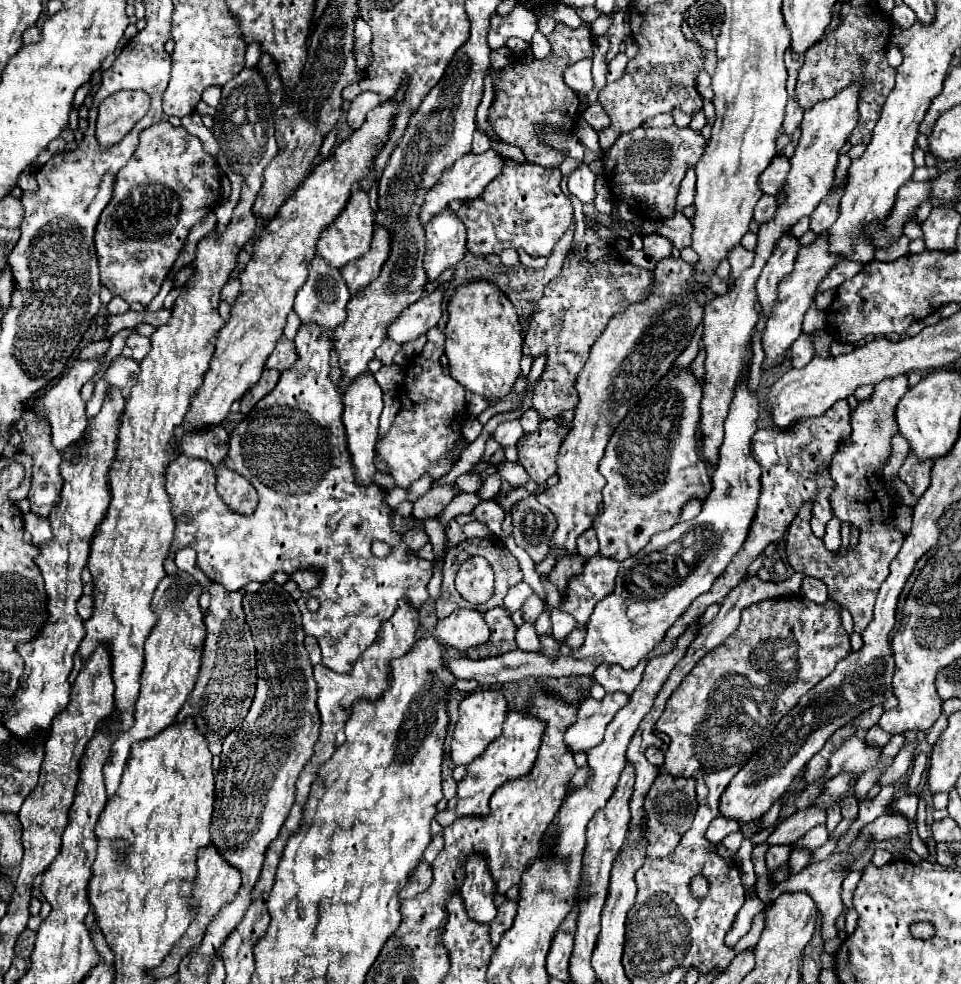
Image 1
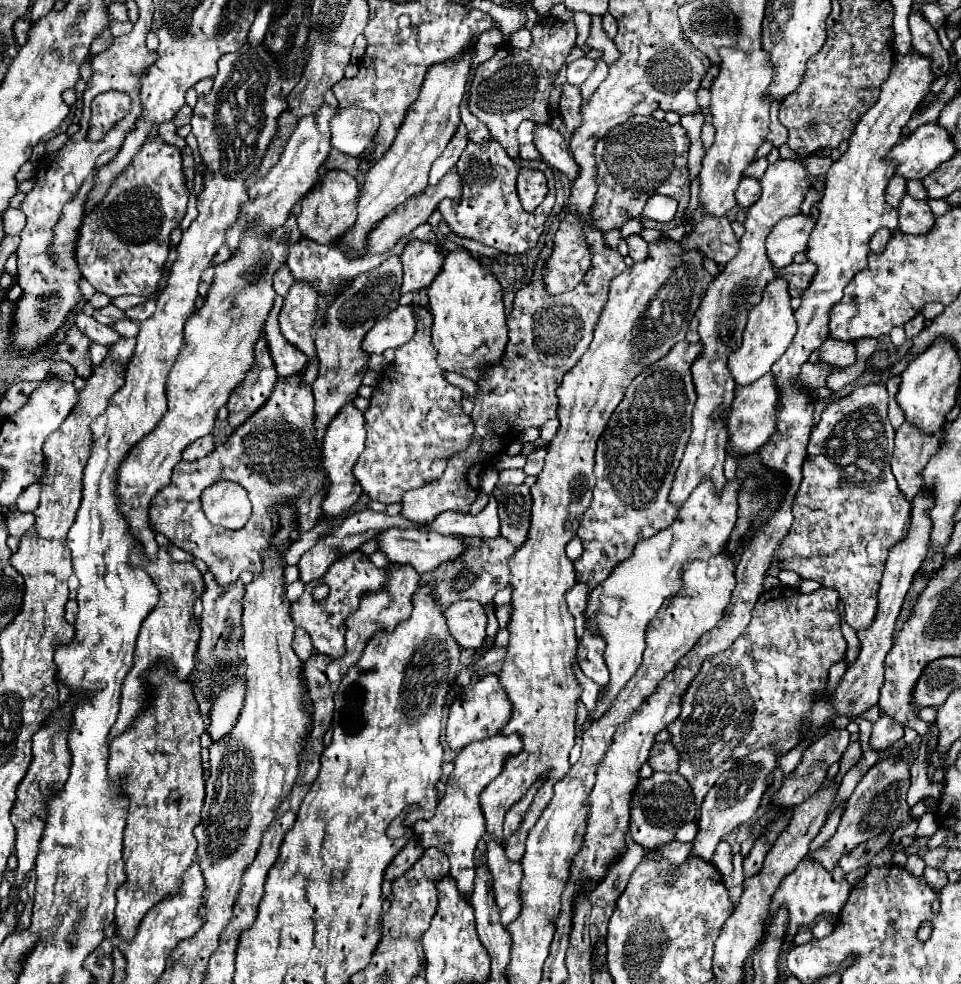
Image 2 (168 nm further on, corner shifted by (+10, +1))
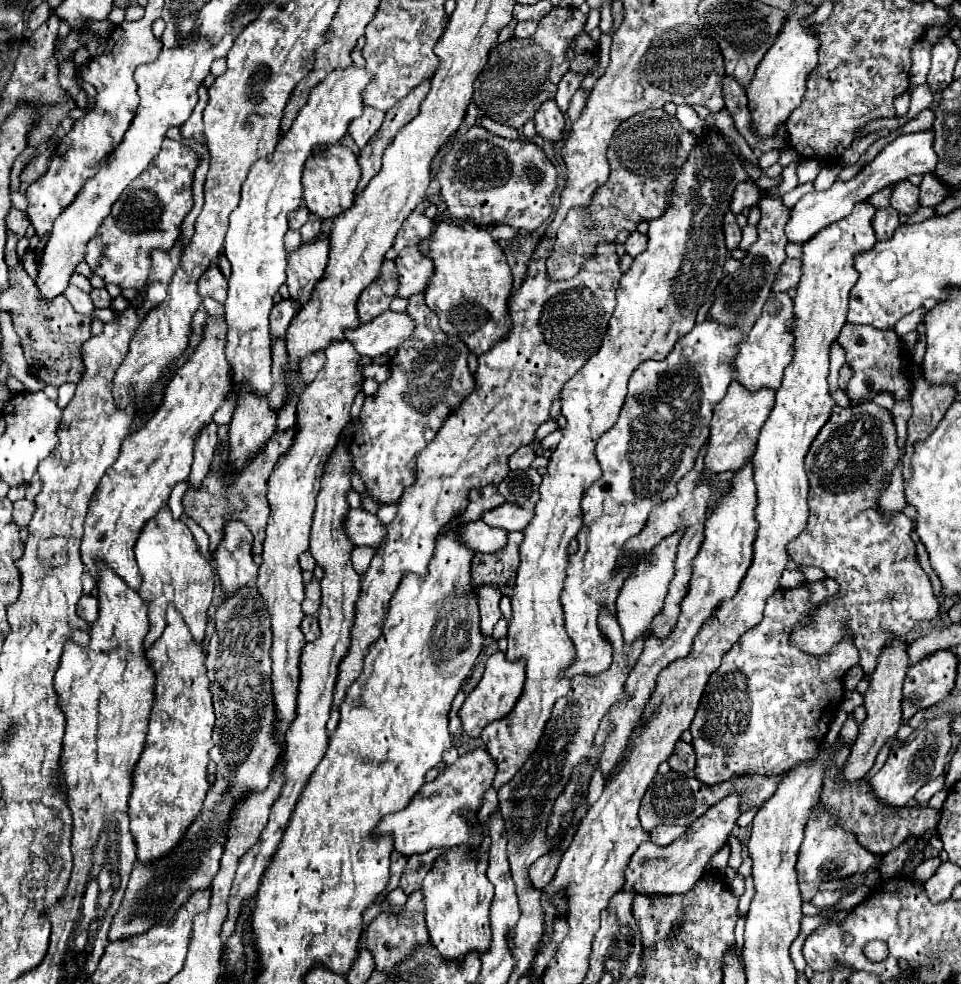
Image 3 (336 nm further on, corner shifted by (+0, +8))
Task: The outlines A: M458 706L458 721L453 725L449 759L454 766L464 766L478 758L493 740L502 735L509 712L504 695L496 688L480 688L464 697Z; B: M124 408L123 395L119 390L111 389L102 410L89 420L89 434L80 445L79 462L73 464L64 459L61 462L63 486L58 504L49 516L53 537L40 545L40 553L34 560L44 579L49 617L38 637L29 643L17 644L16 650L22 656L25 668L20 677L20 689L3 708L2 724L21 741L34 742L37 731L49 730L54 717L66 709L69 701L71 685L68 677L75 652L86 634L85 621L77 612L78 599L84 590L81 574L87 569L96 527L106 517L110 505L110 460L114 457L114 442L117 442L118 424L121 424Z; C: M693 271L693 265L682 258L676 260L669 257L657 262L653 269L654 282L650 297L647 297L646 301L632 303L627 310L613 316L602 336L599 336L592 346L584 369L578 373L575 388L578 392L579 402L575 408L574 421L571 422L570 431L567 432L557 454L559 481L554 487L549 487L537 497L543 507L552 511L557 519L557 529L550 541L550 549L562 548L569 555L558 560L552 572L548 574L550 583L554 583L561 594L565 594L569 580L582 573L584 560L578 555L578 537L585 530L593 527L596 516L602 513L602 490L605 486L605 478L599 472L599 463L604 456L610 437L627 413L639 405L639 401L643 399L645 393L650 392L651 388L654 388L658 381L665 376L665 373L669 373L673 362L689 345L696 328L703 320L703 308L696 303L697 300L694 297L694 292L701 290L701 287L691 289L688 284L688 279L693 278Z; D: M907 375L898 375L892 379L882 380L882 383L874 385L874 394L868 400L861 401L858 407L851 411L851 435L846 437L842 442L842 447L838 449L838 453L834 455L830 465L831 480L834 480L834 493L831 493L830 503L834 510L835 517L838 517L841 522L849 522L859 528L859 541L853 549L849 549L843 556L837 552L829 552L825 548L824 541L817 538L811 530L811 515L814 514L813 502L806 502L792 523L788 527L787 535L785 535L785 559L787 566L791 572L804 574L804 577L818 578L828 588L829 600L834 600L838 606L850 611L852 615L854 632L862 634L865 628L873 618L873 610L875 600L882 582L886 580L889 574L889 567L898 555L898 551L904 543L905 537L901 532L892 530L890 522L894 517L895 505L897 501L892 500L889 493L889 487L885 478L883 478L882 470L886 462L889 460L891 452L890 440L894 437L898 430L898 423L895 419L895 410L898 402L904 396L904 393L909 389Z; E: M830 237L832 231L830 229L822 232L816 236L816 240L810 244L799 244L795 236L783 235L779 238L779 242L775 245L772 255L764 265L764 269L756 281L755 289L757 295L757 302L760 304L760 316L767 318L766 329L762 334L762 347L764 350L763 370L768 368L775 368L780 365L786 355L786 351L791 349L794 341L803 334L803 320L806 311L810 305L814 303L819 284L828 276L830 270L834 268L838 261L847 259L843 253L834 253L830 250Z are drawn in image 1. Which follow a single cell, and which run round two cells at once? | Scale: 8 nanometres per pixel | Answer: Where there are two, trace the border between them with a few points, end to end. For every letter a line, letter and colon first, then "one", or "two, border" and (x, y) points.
A: one
B: one
C: one
D: one
E: two, border (799, 244), (792, 270), (777, 284), (775, 302), (771, 307), (768, 318)

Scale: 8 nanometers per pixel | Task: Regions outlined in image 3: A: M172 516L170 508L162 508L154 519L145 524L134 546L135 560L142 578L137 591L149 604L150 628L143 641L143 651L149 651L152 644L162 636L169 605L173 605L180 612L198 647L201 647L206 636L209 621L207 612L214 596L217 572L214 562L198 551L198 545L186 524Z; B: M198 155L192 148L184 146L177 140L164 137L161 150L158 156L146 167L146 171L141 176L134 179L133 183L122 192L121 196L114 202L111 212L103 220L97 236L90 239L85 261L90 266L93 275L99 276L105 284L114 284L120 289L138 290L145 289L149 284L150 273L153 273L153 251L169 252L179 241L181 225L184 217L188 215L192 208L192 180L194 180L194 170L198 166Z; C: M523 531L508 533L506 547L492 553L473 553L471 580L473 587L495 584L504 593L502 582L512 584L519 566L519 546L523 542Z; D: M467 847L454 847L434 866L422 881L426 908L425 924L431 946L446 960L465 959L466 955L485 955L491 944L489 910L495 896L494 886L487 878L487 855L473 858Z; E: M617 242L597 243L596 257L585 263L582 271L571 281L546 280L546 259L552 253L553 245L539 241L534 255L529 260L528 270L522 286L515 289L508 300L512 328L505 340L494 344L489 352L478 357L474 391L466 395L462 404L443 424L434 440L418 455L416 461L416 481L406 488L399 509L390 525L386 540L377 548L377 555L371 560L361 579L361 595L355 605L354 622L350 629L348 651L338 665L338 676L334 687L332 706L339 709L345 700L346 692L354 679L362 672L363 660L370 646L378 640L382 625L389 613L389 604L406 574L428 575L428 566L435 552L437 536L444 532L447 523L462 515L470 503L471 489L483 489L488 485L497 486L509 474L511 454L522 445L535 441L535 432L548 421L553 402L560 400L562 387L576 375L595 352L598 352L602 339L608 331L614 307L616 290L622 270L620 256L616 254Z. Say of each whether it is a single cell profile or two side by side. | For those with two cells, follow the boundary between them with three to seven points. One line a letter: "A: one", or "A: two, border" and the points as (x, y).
A: one
B: one
C: one
D: one
E: one

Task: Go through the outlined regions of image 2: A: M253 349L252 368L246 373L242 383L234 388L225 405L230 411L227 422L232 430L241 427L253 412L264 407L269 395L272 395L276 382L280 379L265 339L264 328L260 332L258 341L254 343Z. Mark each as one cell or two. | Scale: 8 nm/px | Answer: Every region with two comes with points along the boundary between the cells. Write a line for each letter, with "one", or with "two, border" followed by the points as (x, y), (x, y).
A: one

